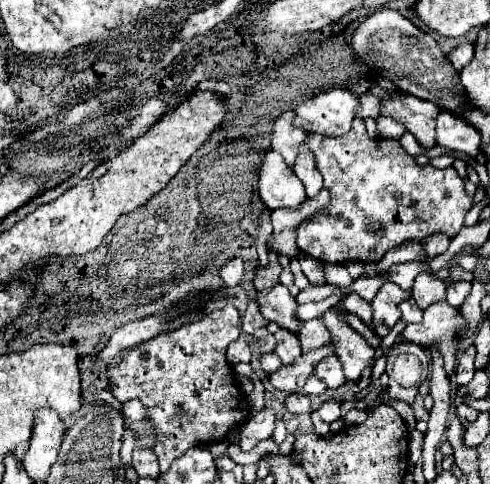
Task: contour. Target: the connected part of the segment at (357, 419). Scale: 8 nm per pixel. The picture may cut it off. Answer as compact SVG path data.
M352 408L345 416L345 425L358 425L366 420L368 413L365 410L356 410Z

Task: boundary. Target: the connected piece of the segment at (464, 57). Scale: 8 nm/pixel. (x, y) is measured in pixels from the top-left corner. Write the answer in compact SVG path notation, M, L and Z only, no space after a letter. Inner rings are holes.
M462 42L460 46L456 46L450 54L450 60L452 60L452 64L458 68L458 70L462 70L466 64L470 64L470 60L474 58L474 46L470 44L470 42Z

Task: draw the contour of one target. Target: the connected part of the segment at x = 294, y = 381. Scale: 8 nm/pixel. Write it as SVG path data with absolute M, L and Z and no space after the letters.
M322 346L318 350L312 350L308 354L302 354L298 360L294 360L294 364L288 366L280 366L280 370L268 374L268 380L272 382L272 386L276 390L284 390L288 394L292 392L300 392L302 386L306 384L306 380L312 376L314 372L314 364L326 356L334 354L334 350L330 346Z

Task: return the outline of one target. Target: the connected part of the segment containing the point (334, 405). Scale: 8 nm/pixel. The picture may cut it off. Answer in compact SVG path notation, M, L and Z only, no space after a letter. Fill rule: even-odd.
M324 402L324 404L320 406L318 414L320 414L320 418L322 418L326 424L330 424L330 422L338 420L338 416L340 416L340 404L338 404L338 402Z

